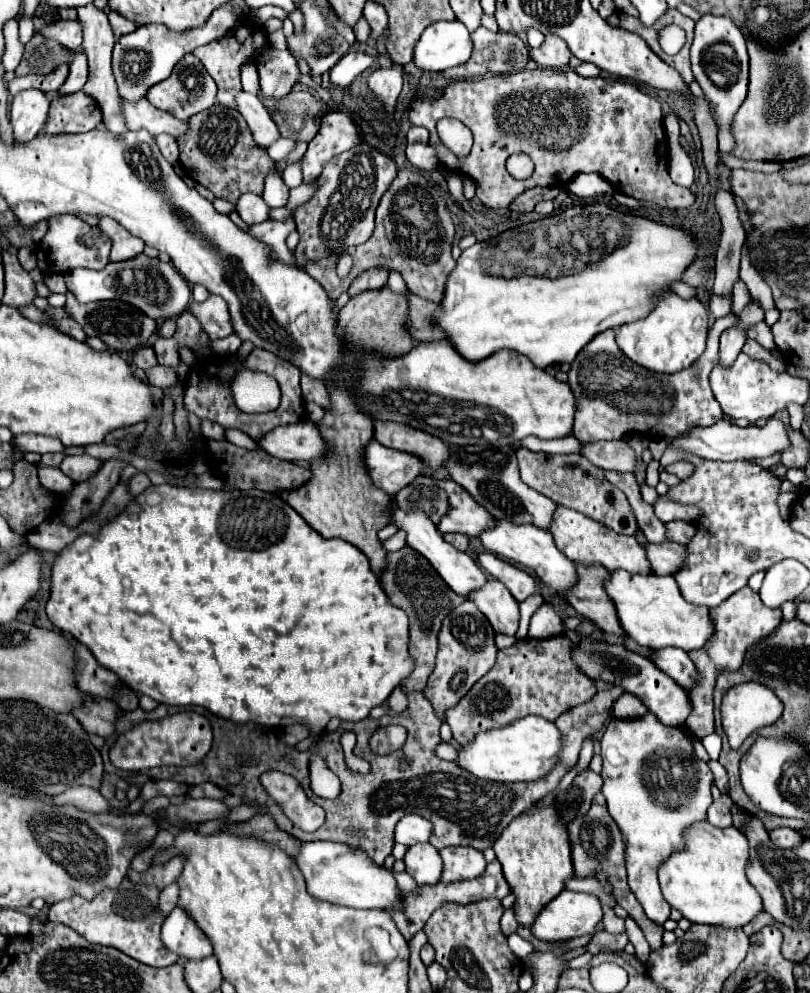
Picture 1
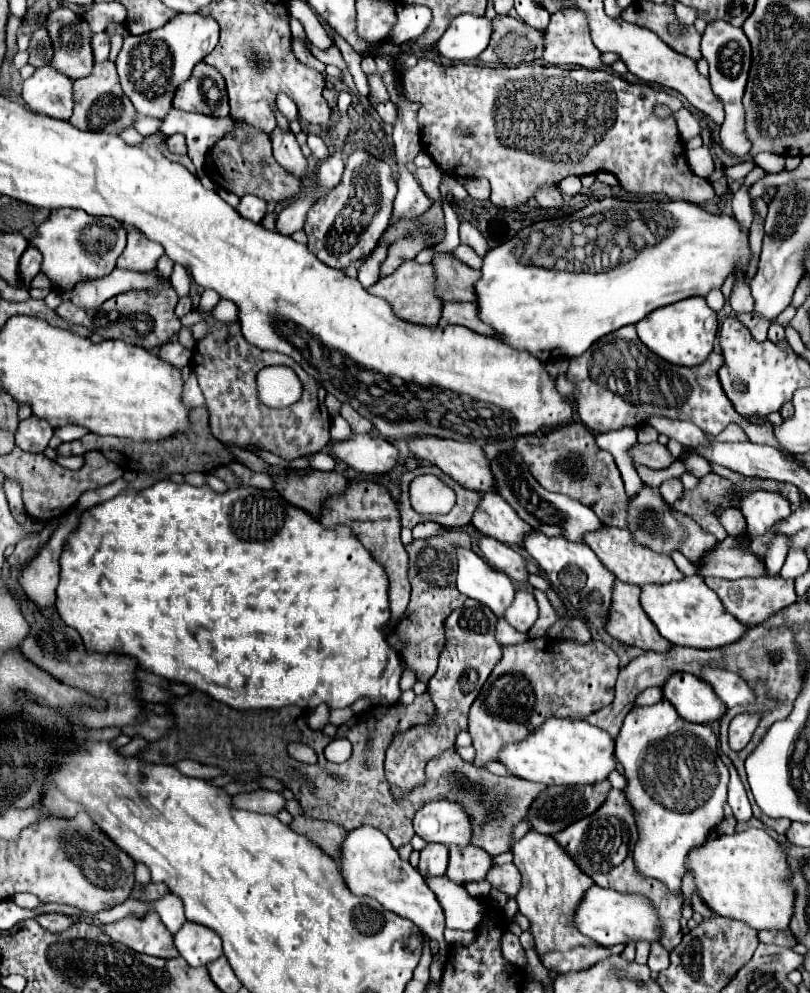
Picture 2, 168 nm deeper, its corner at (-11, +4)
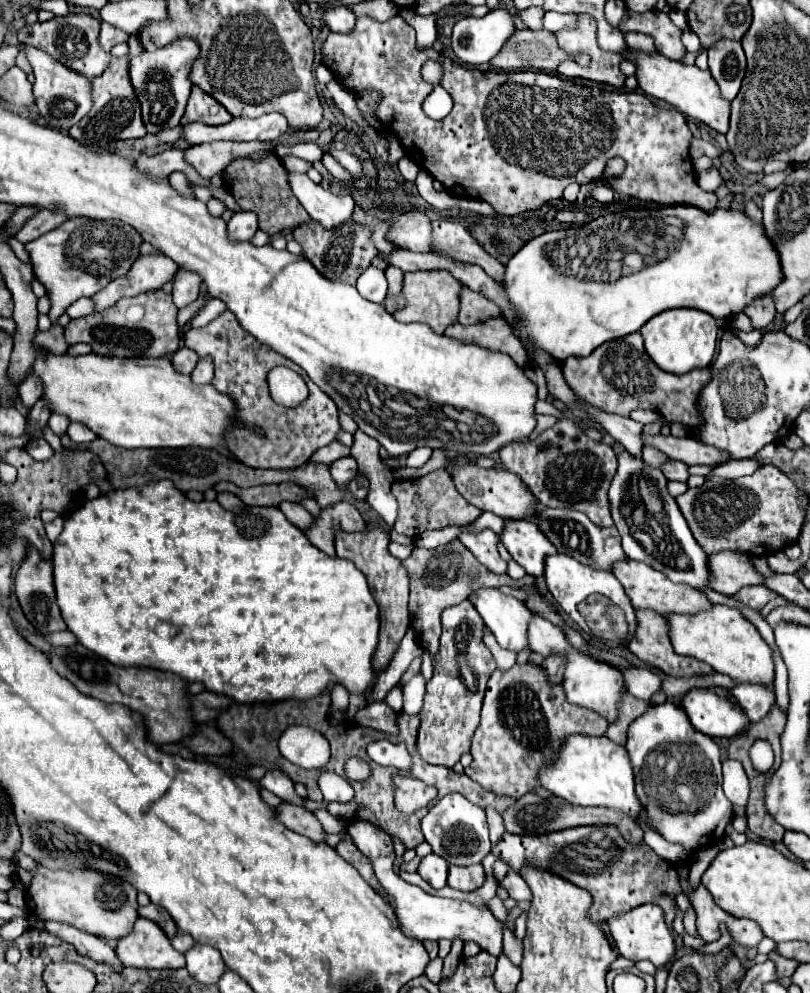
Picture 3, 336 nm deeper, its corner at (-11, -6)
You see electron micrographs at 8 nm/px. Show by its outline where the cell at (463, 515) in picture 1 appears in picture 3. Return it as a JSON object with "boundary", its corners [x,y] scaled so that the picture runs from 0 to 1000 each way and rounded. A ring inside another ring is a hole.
{"boundary":[[[623,523],[623,531],[616,543],[631,561],[658,581],[668,581],[670,563],[688,557],[688,553],[665,535],[665,531],[651,523]]]}

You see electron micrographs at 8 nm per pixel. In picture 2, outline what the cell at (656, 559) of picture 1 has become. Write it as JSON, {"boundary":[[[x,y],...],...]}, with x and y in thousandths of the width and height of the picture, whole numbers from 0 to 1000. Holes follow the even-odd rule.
{"boundary":[[[898,541],[890,545],[875,559],[868,561],[863,577],[868,581],[893,581],[893,583],[915,583],[915,581],[947,581],[949,575],[944,565],[917,551],[915,541]]]}

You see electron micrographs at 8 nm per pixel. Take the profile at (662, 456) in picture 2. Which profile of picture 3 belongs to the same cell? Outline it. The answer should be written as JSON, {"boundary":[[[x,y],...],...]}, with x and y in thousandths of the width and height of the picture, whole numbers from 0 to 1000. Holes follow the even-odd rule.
{"boundary":[[[823,462],[816,470],[819,478],[823,480],[823,484],[848,484],[851,482],[851,470],[841,464],[831,464],[831,462]]]}

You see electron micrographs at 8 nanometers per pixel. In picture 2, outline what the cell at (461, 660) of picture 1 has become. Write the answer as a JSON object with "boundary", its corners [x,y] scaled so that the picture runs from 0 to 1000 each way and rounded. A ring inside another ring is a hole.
{"boundary":[[[577,603],[549,623],[549,641],[552,650],[542,662],[540,678],[530,684],[530,702],[537,710],[537,720],[522,730],[507,732],[502,738],[493,738],[483,752],[478,754],[475,764],[475,782],[480,787],[485,803],[500,803],[512,793],[526,788],[525,768],[547,756],[562,750],[564,738],[577,734],[577,722],[584,706],[589,704],[596,688],[601,686],[609,670],[619,664],[619,650],[611,646],[611,625],[604,611],[591,605]]]}

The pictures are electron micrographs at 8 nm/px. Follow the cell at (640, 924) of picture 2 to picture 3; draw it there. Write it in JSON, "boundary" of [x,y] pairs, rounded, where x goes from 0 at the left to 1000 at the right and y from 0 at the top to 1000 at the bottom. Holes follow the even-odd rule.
{"boundary":[[[789,911],[781,917],[772,917],[767,921],[759,921],[757,925],[749,925],[754,944],[764,956],[764,962],[779,968],[791,968],[791,966],[801,966],[809,974],[821,972],[828,968],[831,960],[833,960],[833,948],[831,942],[826,940],[821,925],[819,925],[819,917],[814,911]]]}

